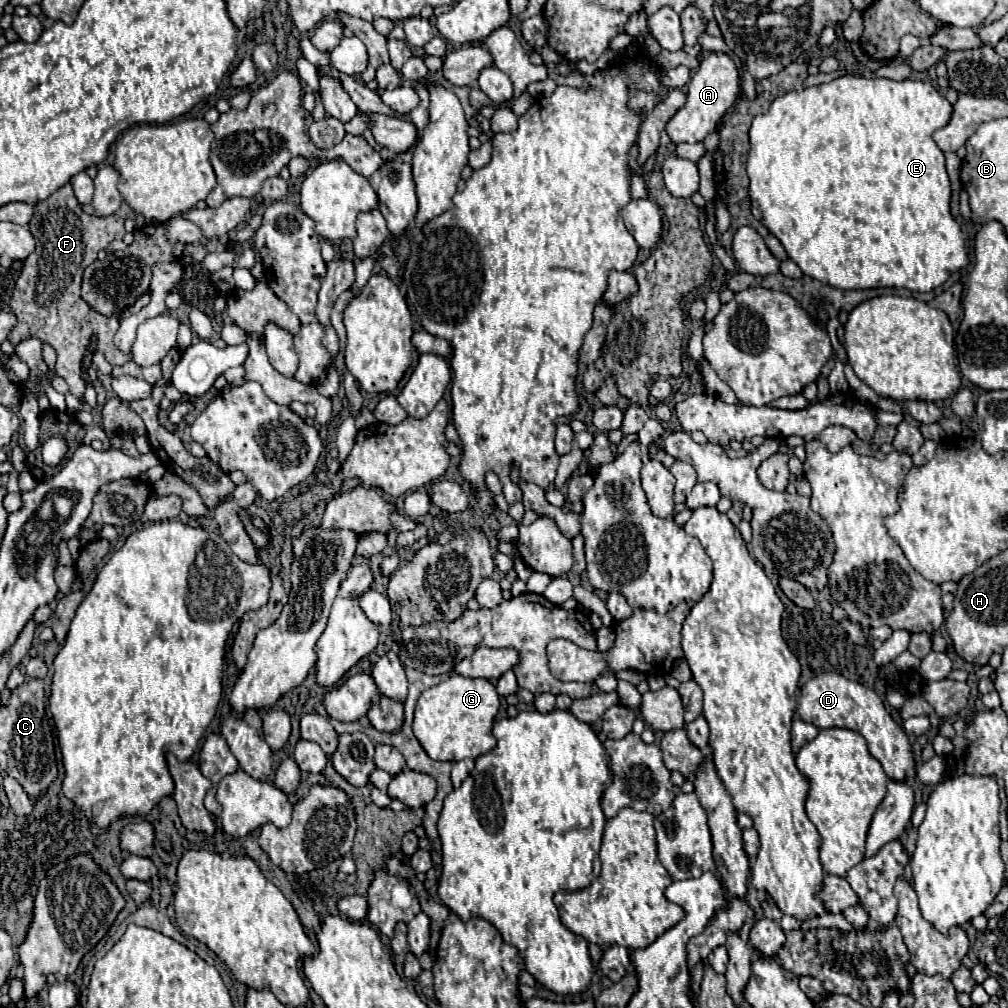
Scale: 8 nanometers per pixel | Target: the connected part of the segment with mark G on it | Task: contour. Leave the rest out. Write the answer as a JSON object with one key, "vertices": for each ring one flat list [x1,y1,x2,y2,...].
{"vertices":[[451,674,445,682,439,682,437,686,425,690,419,696,417,706,415,706,413,734,431,760,441,760,441,762,459,762,459,760,467,760,467,758,475,760,477,756,491,752,495,748,495,738,491,734,491,728,493,728,497,710,499,710,499,696,495,692,495,686,489,680]]}

